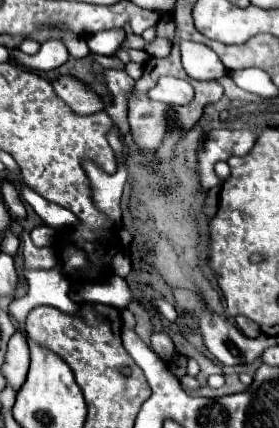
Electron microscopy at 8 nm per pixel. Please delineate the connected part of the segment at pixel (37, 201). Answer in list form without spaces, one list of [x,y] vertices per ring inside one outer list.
[[[21,183],[21,195],[23,199],[37,211],[37,215],[43,219],[45,225],[49,227],[55,227],[55,229],[61,229],[61,227],[77,227],[79,219],[75,215],[71,215],[69,209],[63,209],[55,203],[49,203],[47,199],[39,197],[37,193],[33,193],[31,189],[27,189],[23,183]]]

